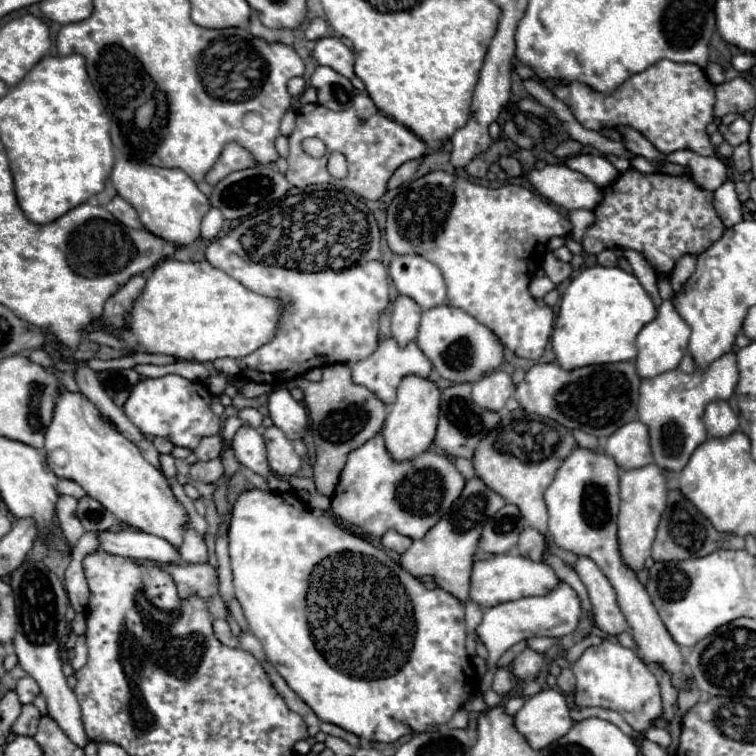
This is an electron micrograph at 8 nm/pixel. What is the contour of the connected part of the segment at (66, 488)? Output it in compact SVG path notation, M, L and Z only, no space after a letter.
M60 479L58 485L56 485L56 491L58 491L60 495L72 495L72 497L76 497L76 499L82 499L82 497L86 495L84 489L82 489L78 483L70 481L70 479Z

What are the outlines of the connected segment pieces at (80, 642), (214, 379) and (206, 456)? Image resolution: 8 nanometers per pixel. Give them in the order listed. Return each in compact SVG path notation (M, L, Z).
M79 636L74 646L74 656L70 661L74 671L80 670L88 659L85 636Z
M212 375L212 377L208 377L206 385L208 385L208 389L210 389L214 395L220 395L220 393L224 393L224 387L226 387L228 381L230 381L230 379L224 377L224 375Z
M220 435L204 437L204 439L200 441L200 445L194 449L194 455L196 455L200 461L216 459L216 457L220 457L220 453L222 453L222 439L220 439Z

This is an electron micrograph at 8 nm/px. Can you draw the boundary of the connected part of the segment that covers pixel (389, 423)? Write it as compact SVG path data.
M406 375L398 387L398 397L392 403L382 435L386 441L388 453L396 461L414 459L416 455L424 453L436 435L436 423L440 415L440 389L430 379L420 379L418 375Z

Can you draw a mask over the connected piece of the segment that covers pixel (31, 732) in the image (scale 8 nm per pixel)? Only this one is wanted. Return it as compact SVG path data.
M22 705L22 713L20 717L14 721L12 731L16 735L28 735L34 737L36 729L38 729L38 721L40 721L40 711L34 705Z

